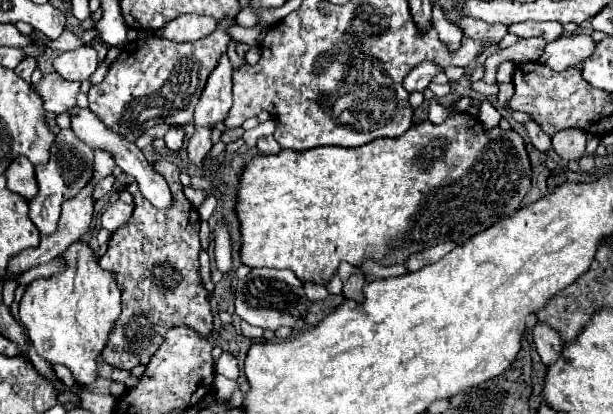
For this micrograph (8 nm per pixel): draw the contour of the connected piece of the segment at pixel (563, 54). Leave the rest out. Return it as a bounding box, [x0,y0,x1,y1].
[538,34,596,70]

